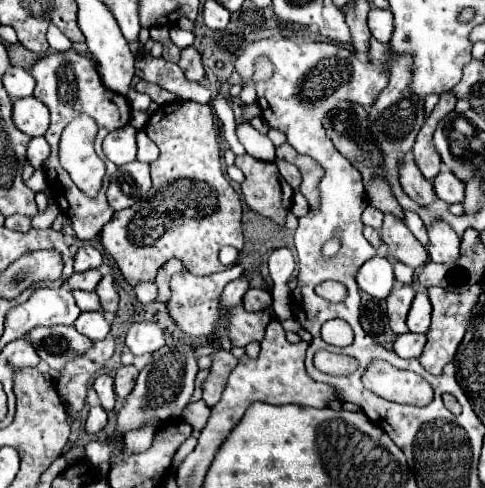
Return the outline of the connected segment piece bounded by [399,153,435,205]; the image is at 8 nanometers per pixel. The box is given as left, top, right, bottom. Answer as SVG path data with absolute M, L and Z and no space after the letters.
M407 153L407 157L403 157L403 161L399 163L399 175L401 175L401 185L405 193L413 201L417 201L419 205L431 205L435 201L435 191L433 191L431 181L423 179L411 153Z

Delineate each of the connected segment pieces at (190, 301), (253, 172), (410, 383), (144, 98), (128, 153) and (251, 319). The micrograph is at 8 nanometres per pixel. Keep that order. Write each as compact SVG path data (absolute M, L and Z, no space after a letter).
M237 263L233 265L231 269L227 271L221 271L221 273L213 273L213 275L207 275L207 277L197 277L189 271L185 273L177 273L173 275L171 279L171 303L167 303L169 307L169 315L177 321L179 329L191 337L213 337L213 327L215 327L215 321L219 317L219 295L223 291L223 287L233 281L235 277L239 277L243 273L243 267Z
M249 155L237 157L235 165L245 173L241 189L247 205L263 217L285 225L285 215L291 207L293 189L283 181L277 165L253 159Z
M371 361L369 371L363 373L363 383L373 393L395 401L395 403L409 403L409 405L427 405L433 397L431 385L417 373L395 369L387 365L387 361Z
M129 91L127 93L127 99L131 103L133 109L139 109L139 111L147 111L149 105L151 105L151 97L149 95L143 95L143 93L137 93L137 91Z
M125 125L109 133L103 141L103 151L107 159L113 161L115 165L125 165L135 161L135 153L137 153L135 135L137 135L137 129L133 125Z
M241 304L235 306L227 319L228 337L233 347L245 347L251 341L261 341L269 321L269 311L248 312Z

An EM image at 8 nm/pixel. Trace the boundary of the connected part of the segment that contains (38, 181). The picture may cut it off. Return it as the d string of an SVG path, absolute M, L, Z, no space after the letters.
M37 169L37 171L33 173L33 177L27 181L27 185L29 185L35 193L43 191L43 189L47 187L47 179L45 179L45 175L43 175L43 169Z

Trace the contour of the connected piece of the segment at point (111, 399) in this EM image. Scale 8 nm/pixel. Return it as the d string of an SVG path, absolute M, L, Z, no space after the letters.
M99 375L93 383L93 389L97 391L99 399L101 399L101 407L105 411L113 411L115 409L115 391L113 391L113 377L111 375Z

